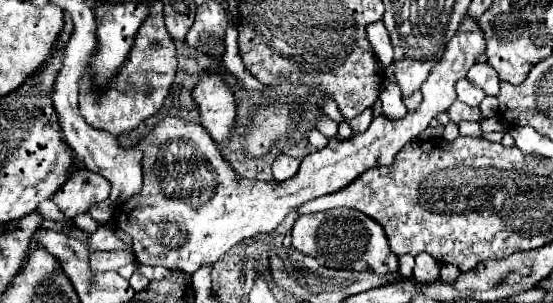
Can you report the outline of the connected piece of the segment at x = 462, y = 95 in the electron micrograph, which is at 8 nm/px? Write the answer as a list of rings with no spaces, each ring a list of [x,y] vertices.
[[[469,79],[457,81],[457,99],[459,101],[475,107],[483,101],[483,97],[485,97],[485,93],[479,91],[479,87],[473,87],[473,83],[469,83]]]

